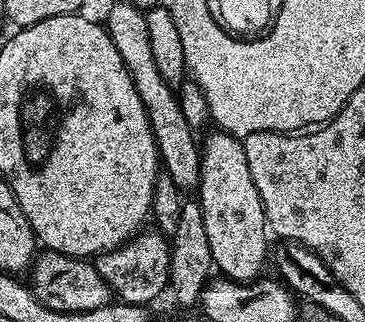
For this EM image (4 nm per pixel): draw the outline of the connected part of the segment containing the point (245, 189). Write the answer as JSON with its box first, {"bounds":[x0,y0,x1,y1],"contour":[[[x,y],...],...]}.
{"bounds":[199,131,271,283],"contour":[[[213,131],[213,134],[203,141],[200,151],[199,200],[203,228],[207,231],[207,247],[211,247],[213,264],[219,273],[221,269],[222,278],[246,283],[256,281],[262,276],[261,268],[265,261],[267,265],[271,244],[269,245],[270,238],[267,236],[263,203],[259,199],[259,191],[255,191],[251,167],[247,167],[245,142],[230,133]]]}

